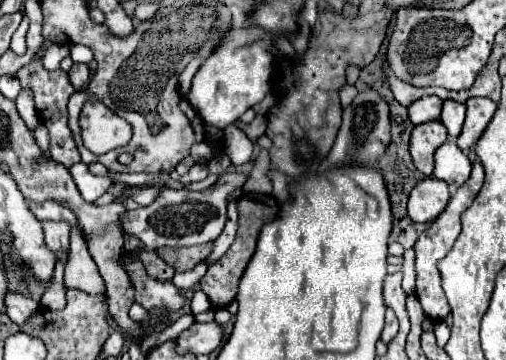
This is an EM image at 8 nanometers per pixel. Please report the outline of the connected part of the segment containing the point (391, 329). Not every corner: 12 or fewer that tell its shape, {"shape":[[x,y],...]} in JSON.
{"shape":[[386,308],[386,326],[382,340],[388,342],[398,332],[398,320],[394,312]]}

